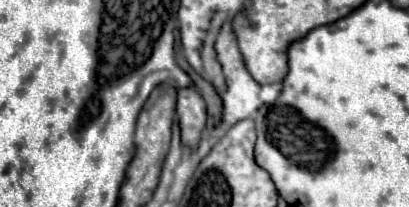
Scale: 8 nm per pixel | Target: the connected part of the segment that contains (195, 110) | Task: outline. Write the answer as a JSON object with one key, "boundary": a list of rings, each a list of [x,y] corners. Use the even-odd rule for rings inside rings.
{"boundary":[[[178,89],[176,97],[176,119],[182,129],[182,143],[196,147],[200,141],[200,131],[206,123],[206,105],[198,91]]]}

